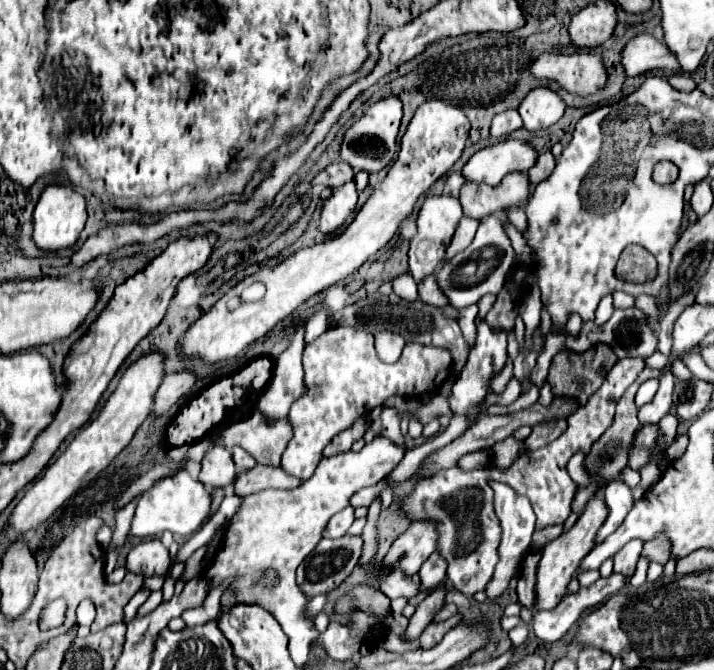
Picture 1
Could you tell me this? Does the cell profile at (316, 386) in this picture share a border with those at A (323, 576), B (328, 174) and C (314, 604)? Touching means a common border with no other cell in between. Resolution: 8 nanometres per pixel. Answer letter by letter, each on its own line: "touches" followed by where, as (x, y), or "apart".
A: apart
B: apart
C: apart

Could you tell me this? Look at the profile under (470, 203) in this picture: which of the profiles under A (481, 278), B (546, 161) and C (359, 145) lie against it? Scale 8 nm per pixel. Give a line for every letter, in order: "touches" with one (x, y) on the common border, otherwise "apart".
A: touches (492, 213)
B: touches (528, 181)
C: apart

